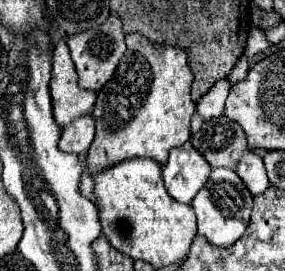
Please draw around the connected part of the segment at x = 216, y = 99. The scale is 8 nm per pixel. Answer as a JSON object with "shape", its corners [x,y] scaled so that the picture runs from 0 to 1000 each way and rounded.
{"shape":[[[796,295],[754,303],[754,317],[712,354],[712,369],[691,384],[691,413],[712,435],[747,435],[747,428],[775,428],[782,421],[782,391],[796,369],[811,310]]]}

